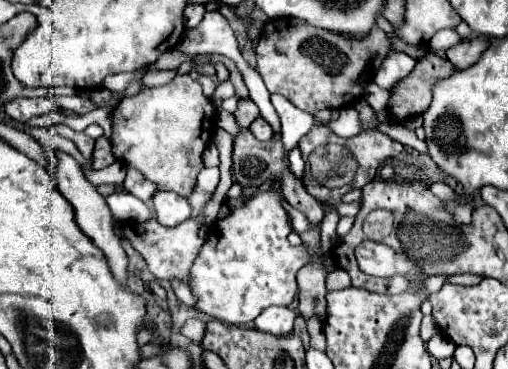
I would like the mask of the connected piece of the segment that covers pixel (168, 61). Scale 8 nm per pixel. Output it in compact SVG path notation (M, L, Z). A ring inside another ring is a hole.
M170 49L170 51L162 53L162 57L154 63L154 67L158 67L158 69L178 69L178 65L182 65L184 61L194 61L194 57L188 57L178 49Z

